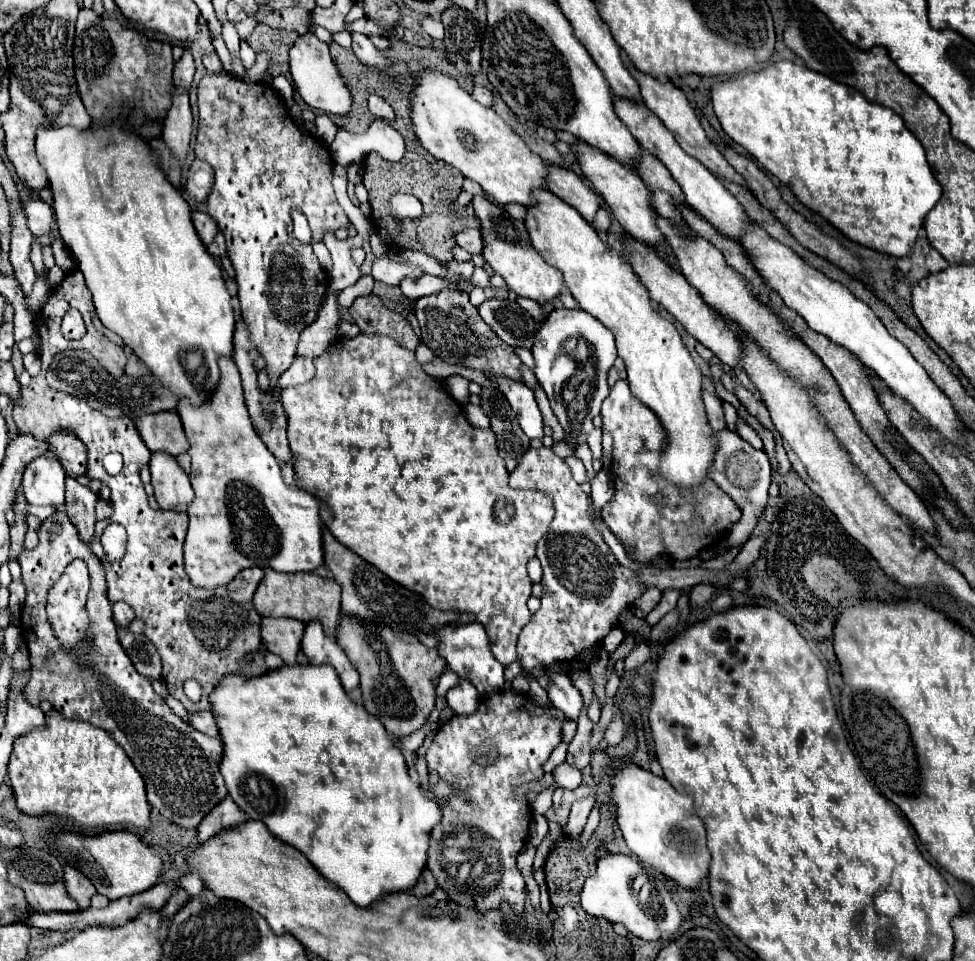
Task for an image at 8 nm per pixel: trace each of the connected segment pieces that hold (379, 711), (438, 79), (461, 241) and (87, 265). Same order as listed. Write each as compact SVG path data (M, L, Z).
M340 614L336 640L360 672L364 708L384 724L388 734L408 736L420 730L434 708L434 680L446 668L436 648L426 648L414 634L392 632L392 628L364 624L364 620L344 614Z
M424 70L416 78L410 96L410 120L422 148L478 182L502 206L508 202L532 206L532 188L544 188L546 184L542 178L546 174L546 162L530 152L524 140L492 108L484 108L472 94L460 88L456 78L440 70Z
M462 230L462 232L454 234L454 238L456 238L456 244L458 244L460 248L468 250L470 254L480 254L482 248L484 248L480 230Z
M114 122L106 128L88 128L88 130L78 130L72 126L64 126L64 128L38 128L36 134L36 156L38 162L46 168L48 174L48 184L52 190L52 208L54 208L54 216L56 216L56 224L58 224L58 232L60 238L64 240L66 248L70 250L76 266L80 268L80 272L86 278L86 286L92 292L94 298L94 306L96 306L96 314L102 320L102 324L116 332L126 346L130 346L134 350L134 354L144 360L144 364L150 368L150 372L164 384L168 386L176 396L188 398L192 404L202 404L210 398L210 394L214 392L218 380L220 380L220 368L218 368L218 358L220 356L232 356L232 336L234 336L234 324L236 324L236 314L232 308L232 298L226 290L224 278L222 278L222 270L218 266L218 262L208 254L206 246L202 244L202 240L196 236L196 228L192 224L192 210L188 208L188 202L180 196L180 190L174 188L170 184L170 180L166 178L164 170L158 164L158 154L148 146L146 140L142 140L138 134L132 134L126 122Z

